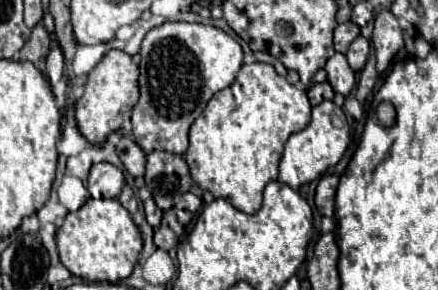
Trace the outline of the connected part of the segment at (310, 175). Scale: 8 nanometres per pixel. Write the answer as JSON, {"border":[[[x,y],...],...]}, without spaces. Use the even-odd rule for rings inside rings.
{"border":[[[322,101],[320,105],[312,107],[312,121],[308,123],[308,127],[304,131],[292,133],[290,139],[286,141],[278,181],[286,183],[292,189],[298,189],[304,183],[320,179],[330,167],[334,167],[342,159],[344,151],[348,149],[348,141],[350,141],[350,129],[344,111],[332,101]]]}

